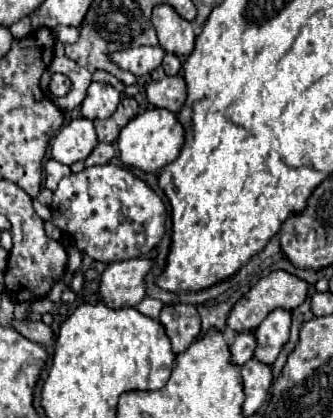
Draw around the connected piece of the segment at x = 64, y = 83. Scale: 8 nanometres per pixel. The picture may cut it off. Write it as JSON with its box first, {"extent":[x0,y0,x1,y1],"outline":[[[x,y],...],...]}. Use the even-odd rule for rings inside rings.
{"extent":[49,74,71,96],"outline":[[[53,74],[51,82],[49,82],[49,90],[53,96],[65,96],[71,88],[71,80],[63,74]]]}

